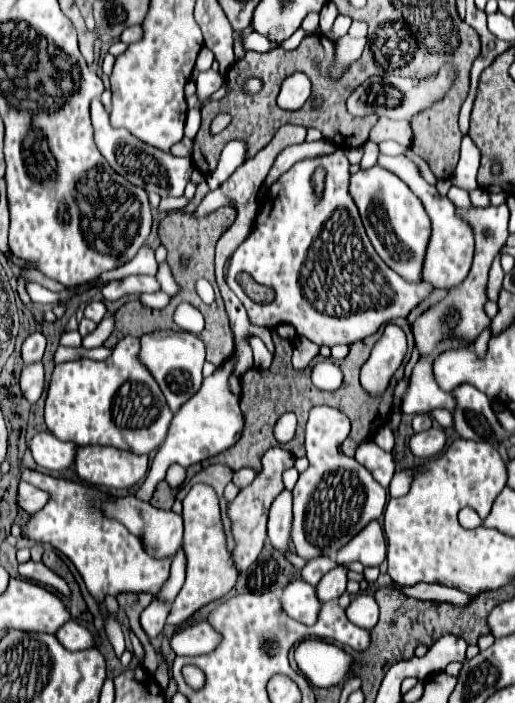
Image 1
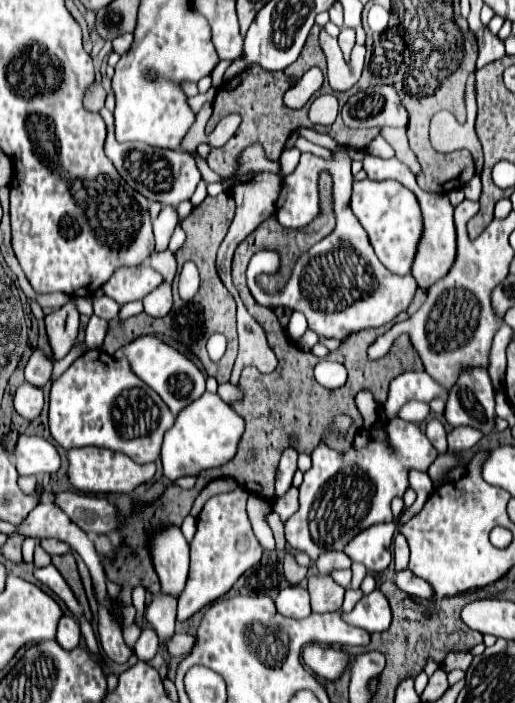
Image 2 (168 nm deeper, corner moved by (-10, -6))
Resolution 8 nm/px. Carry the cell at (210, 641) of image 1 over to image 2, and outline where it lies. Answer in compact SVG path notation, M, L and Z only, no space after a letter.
M174 634L168 642L166 642L166 652L170 656L186 656L192 650L192 644L196 642L194 636L190 634Z

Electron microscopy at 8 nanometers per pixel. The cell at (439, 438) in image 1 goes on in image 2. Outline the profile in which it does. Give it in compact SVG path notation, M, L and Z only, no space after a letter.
M458 426L458 428L452 428L448 432L448 448L452 452L462 452L462 450L470 450L474 444L478 444L478 440L482 438L484 434L478 430L478 428L472 428L472 426Z

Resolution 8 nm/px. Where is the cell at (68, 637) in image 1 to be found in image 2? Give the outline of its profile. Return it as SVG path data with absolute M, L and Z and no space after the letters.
M62 614L62 618L58 620L56 642L64 650L74 650L78 646L78 642L80 642L80 626L76 624L76 620L70 614Z

